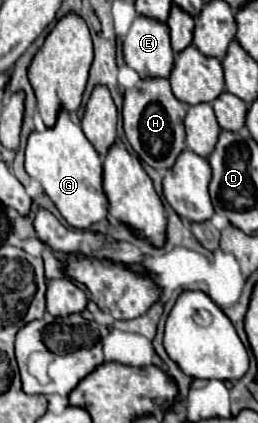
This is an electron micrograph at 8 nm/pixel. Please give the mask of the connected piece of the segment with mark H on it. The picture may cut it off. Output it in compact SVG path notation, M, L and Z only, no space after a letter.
M142 79L142 81L138 81L138 85L134 89L124 93L124 109L122 109L124 133L126 133L126 139L132 145L134 153L140 157L140 161L144 161L146 165L150 165L154 169L170 169L176 163L178 155L186 149L186 129L184 129L186 111L188 111L188 107L174 97L168 79Z

